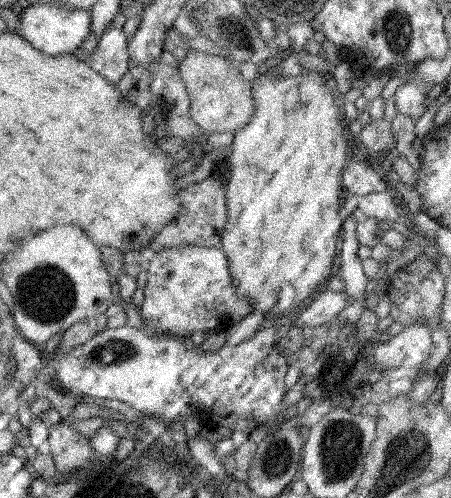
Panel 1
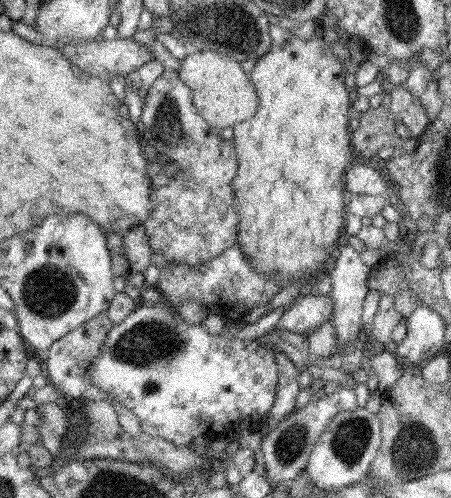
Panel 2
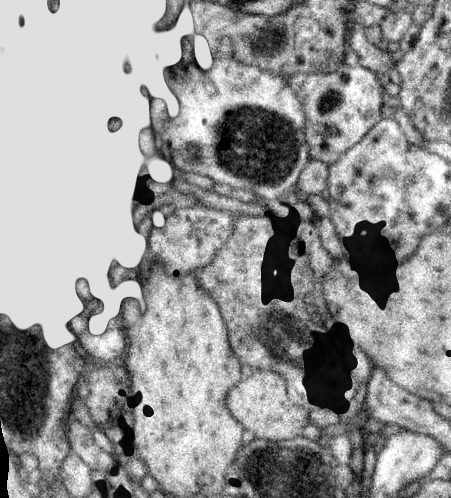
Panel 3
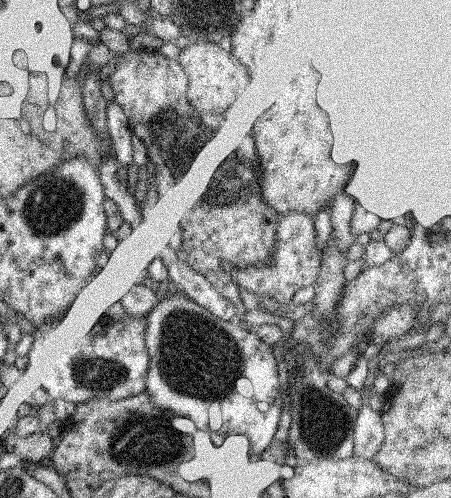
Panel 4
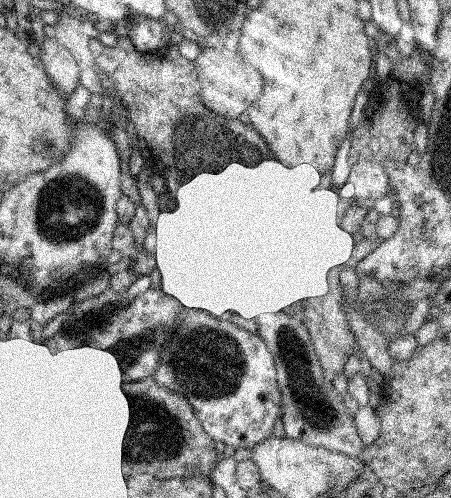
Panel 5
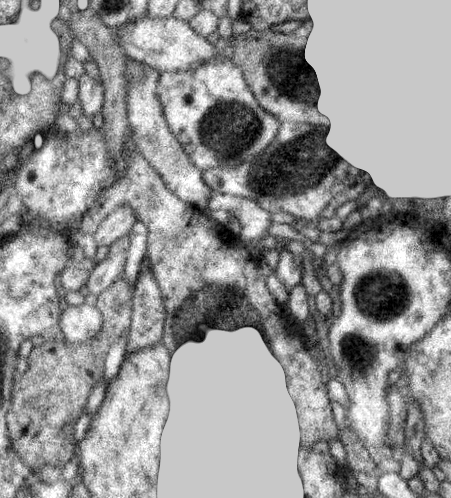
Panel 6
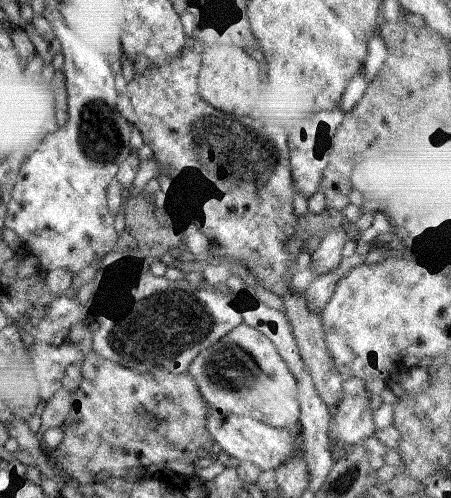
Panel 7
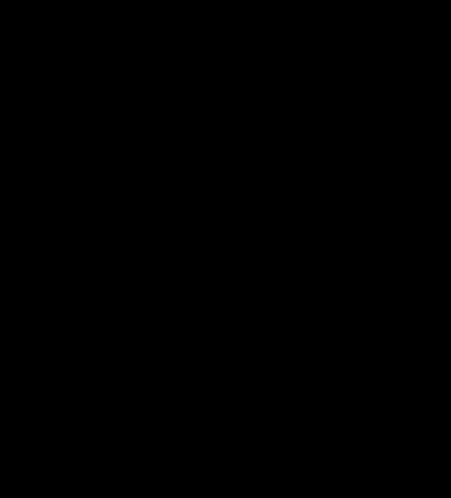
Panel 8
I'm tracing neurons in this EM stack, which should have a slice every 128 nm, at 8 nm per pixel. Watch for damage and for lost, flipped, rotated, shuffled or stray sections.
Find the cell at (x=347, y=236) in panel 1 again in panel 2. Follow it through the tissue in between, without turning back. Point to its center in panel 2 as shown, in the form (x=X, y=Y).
(x=350, y=278)

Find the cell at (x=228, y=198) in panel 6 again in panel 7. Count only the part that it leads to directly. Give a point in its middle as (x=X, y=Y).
(x=314, y=422)

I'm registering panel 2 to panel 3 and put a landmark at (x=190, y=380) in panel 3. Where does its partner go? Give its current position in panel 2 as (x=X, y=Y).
(x=289, y=129)

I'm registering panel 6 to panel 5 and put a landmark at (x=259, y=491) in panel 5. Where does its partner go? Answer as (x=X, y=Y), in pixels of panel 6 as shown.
(x=188, y=8)

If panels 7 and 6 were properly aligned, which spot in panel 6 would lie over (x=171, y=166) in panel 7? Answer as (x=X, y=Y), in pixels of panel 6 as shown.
(x=281, y=331)

